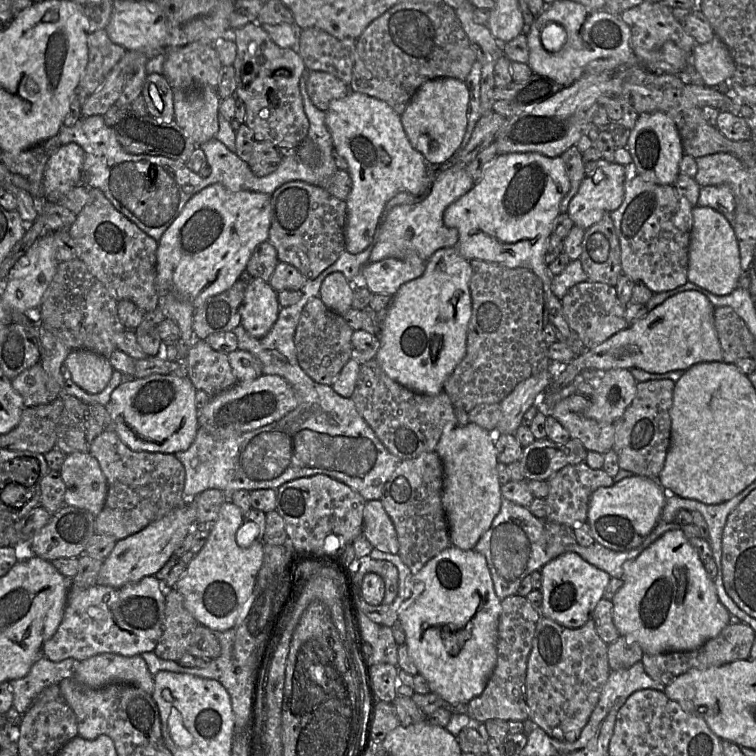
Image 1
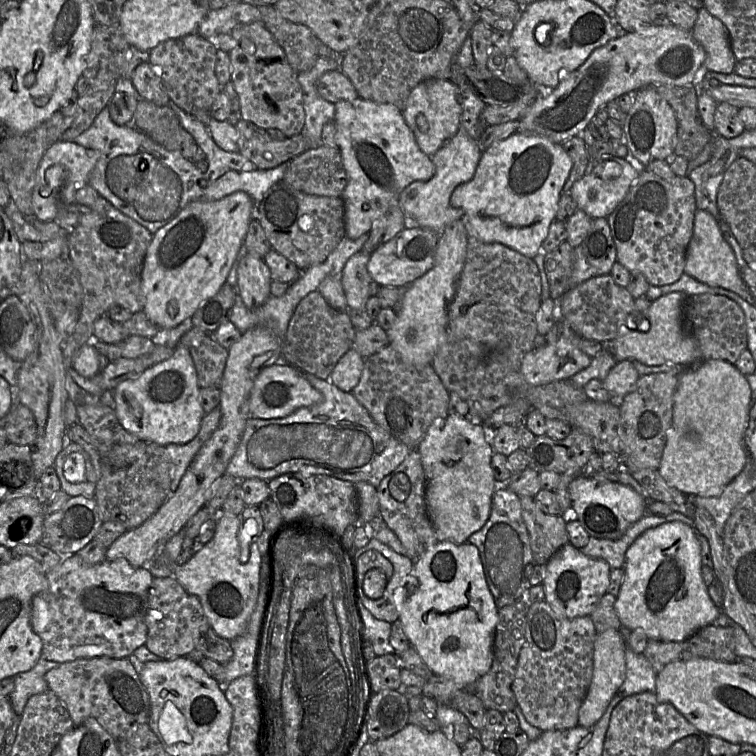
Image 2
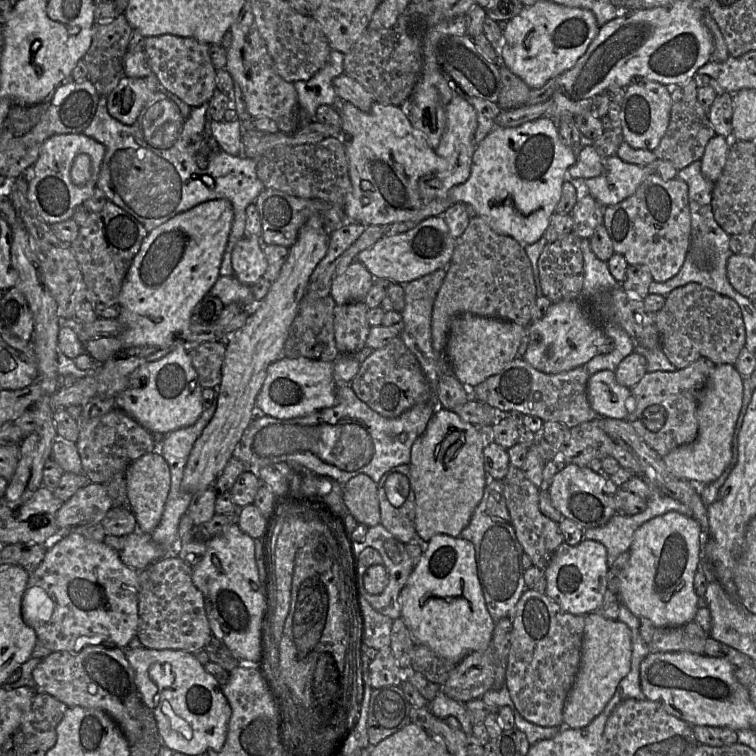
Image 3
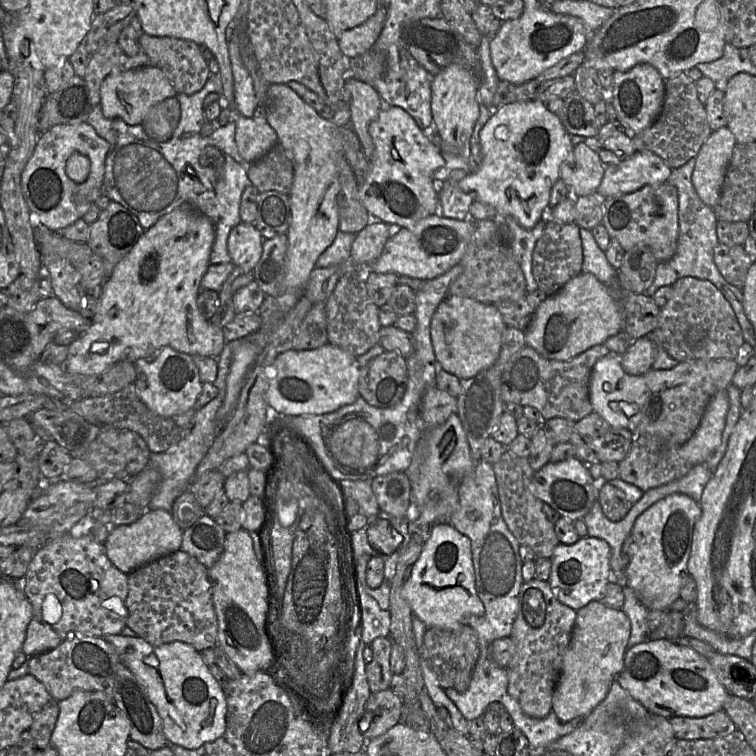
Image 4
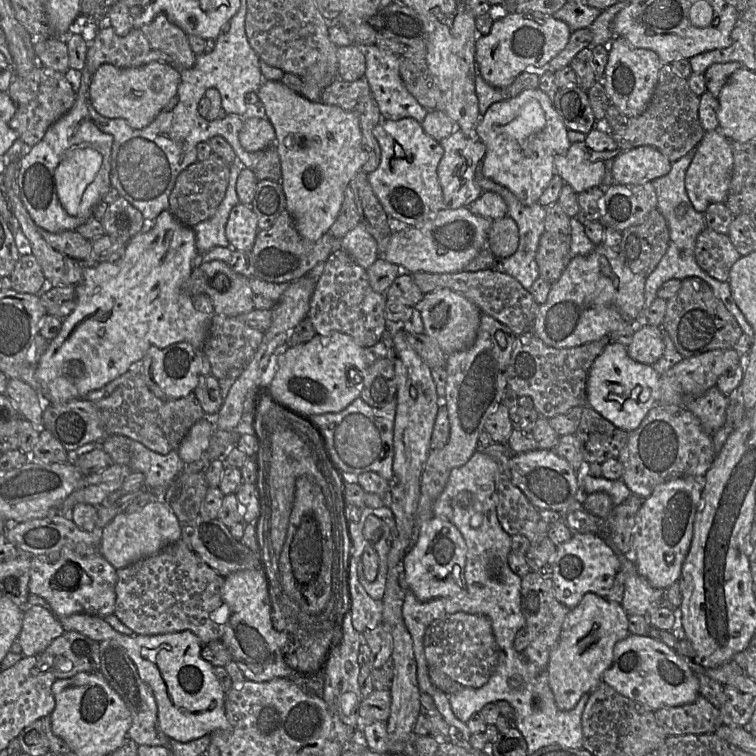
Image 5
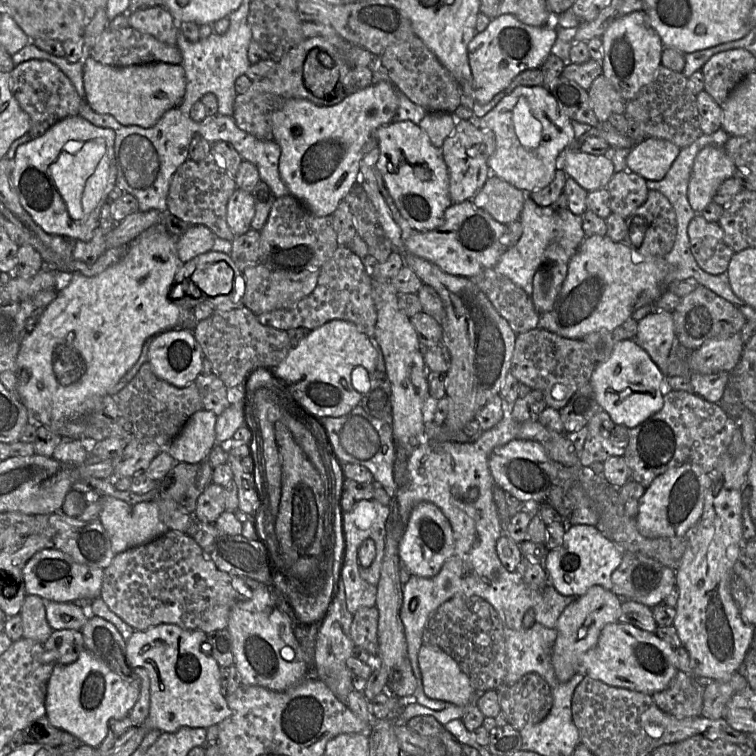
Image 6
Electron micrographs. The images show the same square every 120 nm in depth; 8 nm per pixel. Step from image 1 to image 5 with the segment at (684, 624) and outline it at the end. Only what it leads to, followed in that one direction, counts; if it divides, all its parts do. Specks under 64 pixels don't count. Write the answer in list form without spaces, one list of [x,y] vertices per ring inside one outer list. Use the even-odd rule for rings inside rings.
[[[682,477],[660,484],[643,500],[636,514],[630,555],[639,575],[646,578],[654,588],[667,590],[681,577],[704,485],[705,477]]]

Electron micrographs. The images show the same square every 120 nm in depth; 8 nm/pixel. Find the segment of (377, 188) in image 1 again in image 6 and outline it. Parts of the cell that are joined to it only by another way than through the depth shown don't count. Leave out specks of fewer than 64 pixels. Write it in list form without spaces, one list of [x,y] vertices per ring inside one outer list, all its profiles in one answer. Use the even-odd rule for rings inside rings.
[[[405,120],[391,122],[377,131],[377,146],[380,148],[378,169],[384,184],[400,214],[415,232],[434,230],[444,223],[445,210],[453,204],[449,195],[449,174],[442,151],[430,141],[419,125]]]

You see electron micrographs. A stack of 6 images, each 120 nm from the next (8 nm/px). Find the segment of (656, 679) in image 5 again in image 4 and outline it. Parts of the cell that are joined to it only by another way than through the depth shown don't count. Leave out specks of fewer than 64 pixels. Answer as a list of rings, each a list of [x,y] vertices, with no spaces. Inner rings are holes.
[[[660,639],[647,640],[626,651],[624,668],[615,679],[630,696],[643,705],[650,714],[672,718],[675,716],[705,717],[723,710],[729,695],[720,683],[709,661],[697,651],[676,642]]]

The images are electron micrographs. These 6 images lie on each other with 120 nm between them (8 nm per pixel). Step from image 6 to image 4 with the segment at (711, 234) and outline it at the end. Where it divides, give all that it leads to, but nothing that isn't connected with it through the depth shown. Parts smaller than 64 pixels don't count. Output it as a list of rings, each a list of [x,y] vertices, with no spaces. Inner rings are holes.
[[[722,243],[714,248],[714,262],[723,278],[739,289],[743,288],[747,272],[754,263],[743,246]]]

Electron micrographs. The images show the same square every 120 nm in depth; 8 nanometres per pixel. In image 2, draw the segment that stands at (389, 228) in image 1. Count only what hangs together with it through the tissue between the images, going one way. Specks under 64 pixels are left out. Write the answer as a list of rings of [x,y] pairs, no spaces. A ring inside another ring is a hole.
[[[460,126],[457,133],[447,140],[431,157],[435,172],[428,181],[414,181],[400,194],[400,206],[403,213],[416,222],[417,226],[429,228],[441,233],[455,220],[461,220],[464,211],[450,205],[453,190],[460,184],[470,181],[481,157],[478,140],[469,136]],[[360,251],[352,255],[343,268],[341,282],[349,310],[365,310],[370,297],[372,278],[367,269],[370,254]]]

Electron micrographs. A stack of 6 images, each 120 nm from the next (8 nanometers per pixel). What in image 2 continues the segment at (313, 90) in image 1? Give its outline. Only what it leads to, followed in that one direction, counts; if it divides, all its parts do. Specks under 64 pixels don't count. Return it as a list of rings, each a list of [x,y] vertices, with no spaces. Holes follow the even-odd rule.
[[[341,70],[325,72],[317,81],[317,92],[321,98],[333,104],[359,97],[352,82]]]

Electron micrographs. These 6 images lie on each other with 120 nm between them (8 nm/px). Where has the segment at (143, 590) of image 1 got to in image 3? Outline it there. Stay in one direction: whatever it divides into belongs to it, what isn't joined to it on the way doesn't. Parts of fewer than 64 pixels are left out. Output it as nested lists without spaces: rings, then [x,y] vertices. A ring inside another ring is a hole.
[[[71,533],[59,539],[50,548],[47,549],[45,557],[38,568],[30,575],[27,589],[22,599],[22,615],[25,622],[31,626],[38,637],[47,648],[52,652],[70,651],[79,652],[89,645],[105,646],[107,648],[129,647],[131,640],[137,636],[138,629],[138,600],[139,600],[139,572],[126,566],[120,559],[119,552],[104,542],[90,540],[82,533]]]

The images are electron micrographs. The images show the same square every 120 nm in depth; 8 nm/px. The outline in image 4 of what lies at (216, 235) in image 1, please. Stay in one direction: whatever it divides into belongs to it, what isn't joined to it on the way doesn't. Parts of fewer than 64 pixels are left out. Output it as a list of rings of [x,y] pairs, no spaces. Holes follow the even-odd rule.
[[[181,205],[145,230],[103,283],[97,311],[90,319],[88,328],[78,333],[68,346],[68,356],[63,362],[63,368],[73,374],[100,375],[119,361],[128,360],[135,363],[139,358],[151,356],[165,346],[190,356],[217,358],[226,344],[222,328],[205,319],[197,305],[201,281],[210,265],[214,240],[213,222],[191,205]]]

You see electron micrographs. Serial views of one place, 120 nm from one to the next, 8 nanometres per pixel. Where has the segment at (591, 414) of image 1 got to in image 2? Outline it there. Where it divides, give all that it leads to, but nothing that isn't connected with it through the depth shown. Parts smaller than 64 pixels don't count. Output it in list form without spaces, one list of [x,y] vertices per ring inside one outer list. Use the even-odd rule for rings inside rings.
[[[630,360],[617,362],[602,381],[604,388],[612,397],[611,403],[620,407],[622,400],[632,392],[640,375]]]

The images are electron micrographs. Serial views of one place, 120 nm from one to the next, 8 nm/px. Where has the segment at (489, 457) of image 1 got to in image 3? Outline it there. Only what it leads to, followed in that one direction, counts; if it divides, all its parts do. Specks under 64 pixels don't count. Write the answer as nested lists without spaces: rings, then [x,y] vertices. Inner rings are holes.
[[[441,407],[412,445],[410,475],[415,494],[415,528],[423,541],[437,534],[459,537],[469,524],[486,485],[483,449],[479,430]]]

